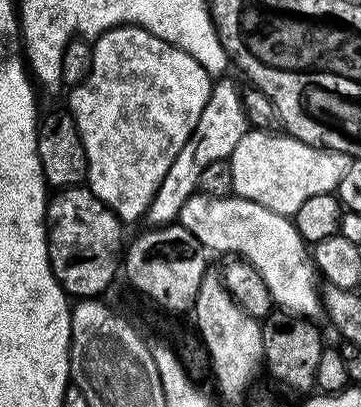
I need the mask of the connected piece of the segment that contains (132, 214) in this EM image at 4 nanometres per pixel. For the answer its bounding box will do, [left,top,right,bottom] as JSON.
[69,26,213,224]

